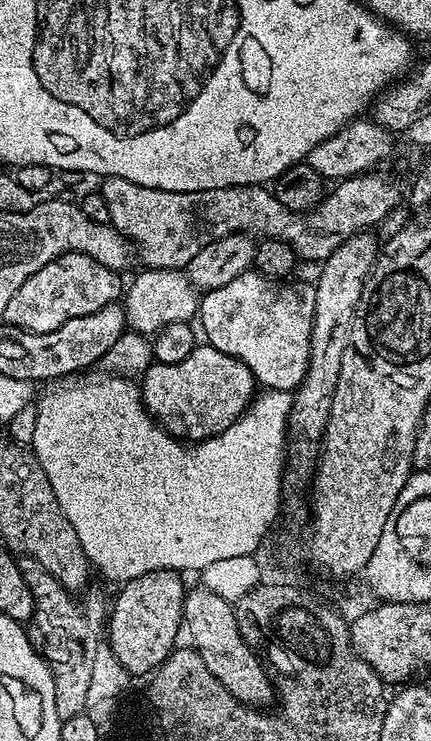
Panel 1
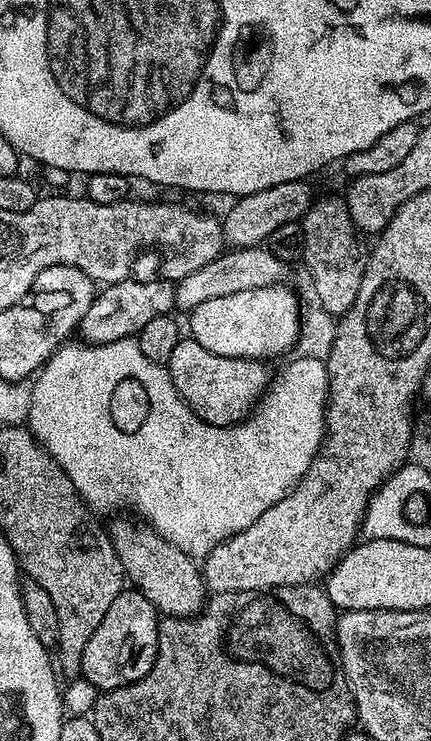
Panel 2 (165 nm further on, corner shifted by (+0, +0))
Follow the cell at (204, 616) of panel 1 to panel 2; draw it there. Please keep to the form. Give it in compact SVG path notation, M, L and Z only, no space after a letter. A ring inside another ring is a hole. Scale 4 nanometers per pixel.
M116 520L106 528L116 556L124 567L127 583L143 594L161 617L197 616L210 595L204 586L201 565L178 546L166 542L166 538L159 536L151 524L137 520Z

